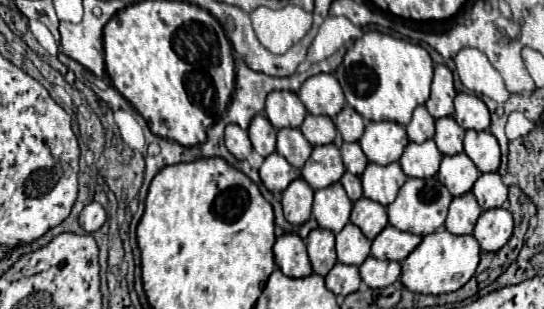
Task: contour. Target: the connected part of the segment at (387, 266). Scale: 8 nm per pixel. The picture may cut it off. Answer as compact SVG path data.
M369 255L363 265L359 267L361 279L371 287L371 289L383 289L391 283L395 283L401 275L401 263L397 261L381 261Z

